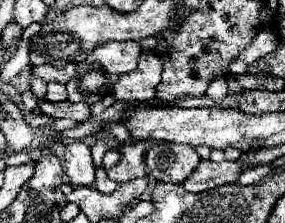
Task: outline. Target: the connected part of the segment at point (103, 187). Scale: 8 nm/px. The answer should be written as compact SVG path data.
M97 169L97 175L95 175L95 177L97 177L97 179L95 179L95 189L97 189L97 191L101 191L101 193L113 193L113 191L119 189L119 183L113 183L113 181L107 177L105 169Z

